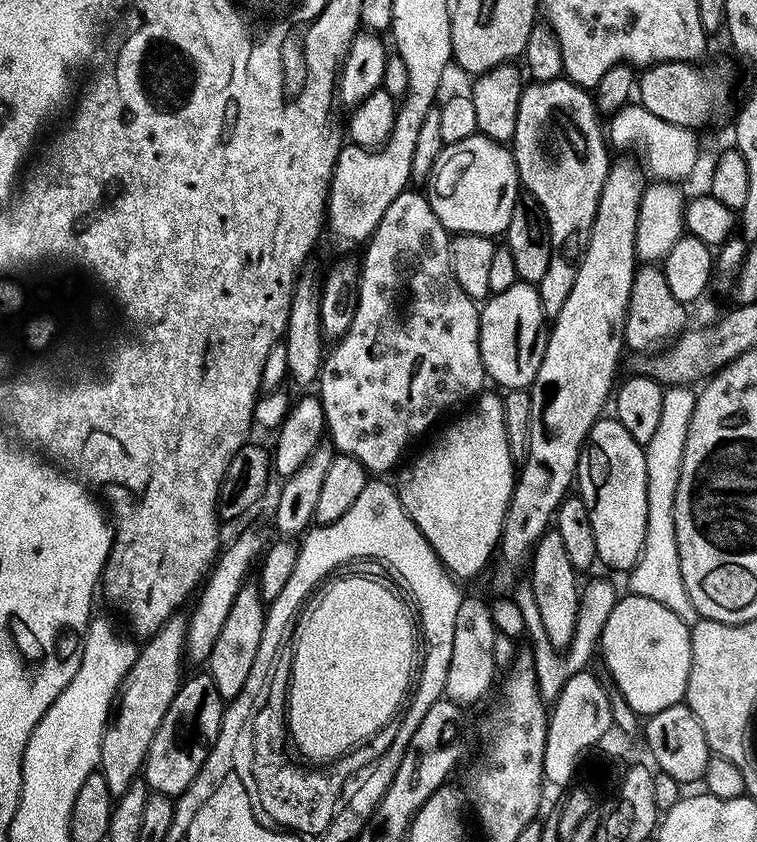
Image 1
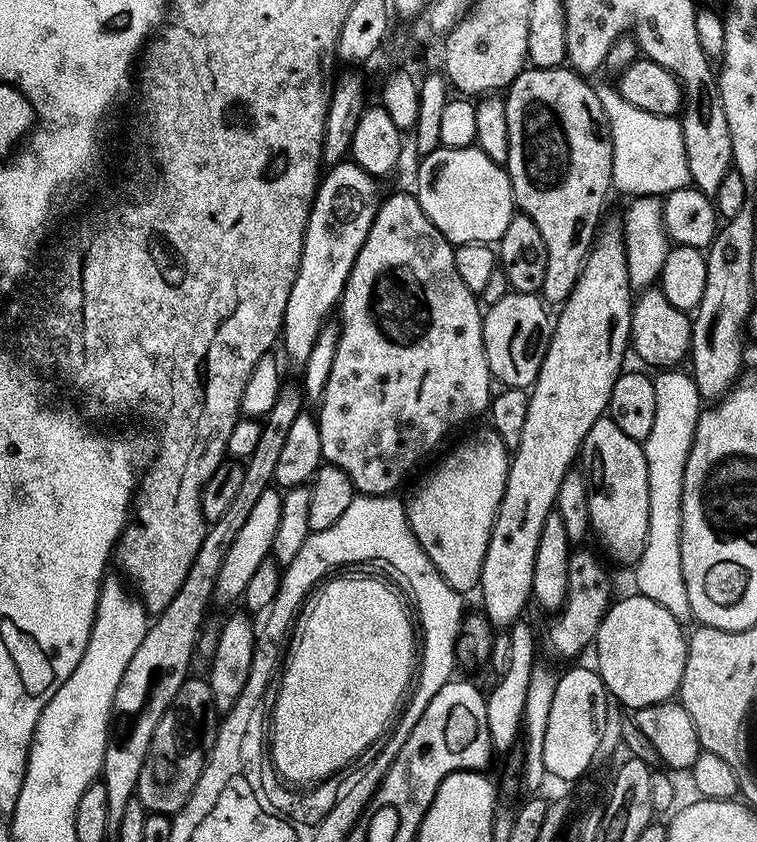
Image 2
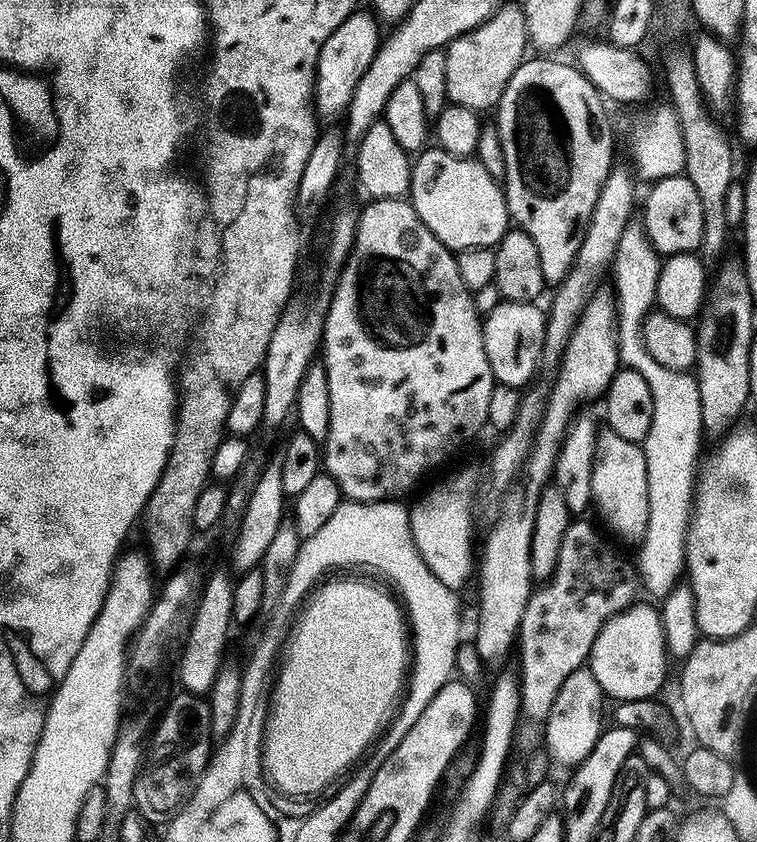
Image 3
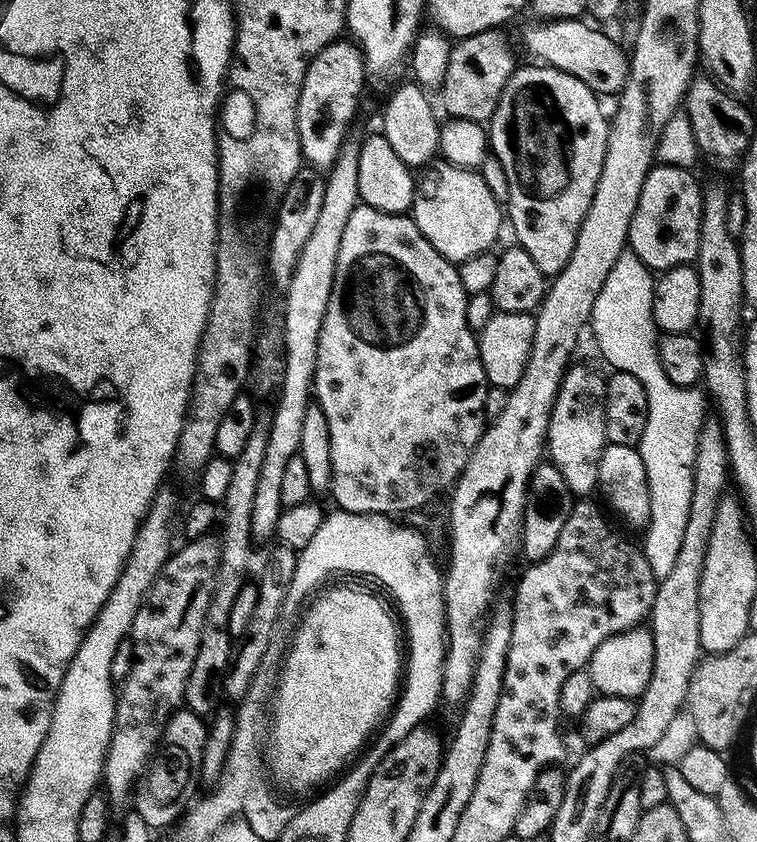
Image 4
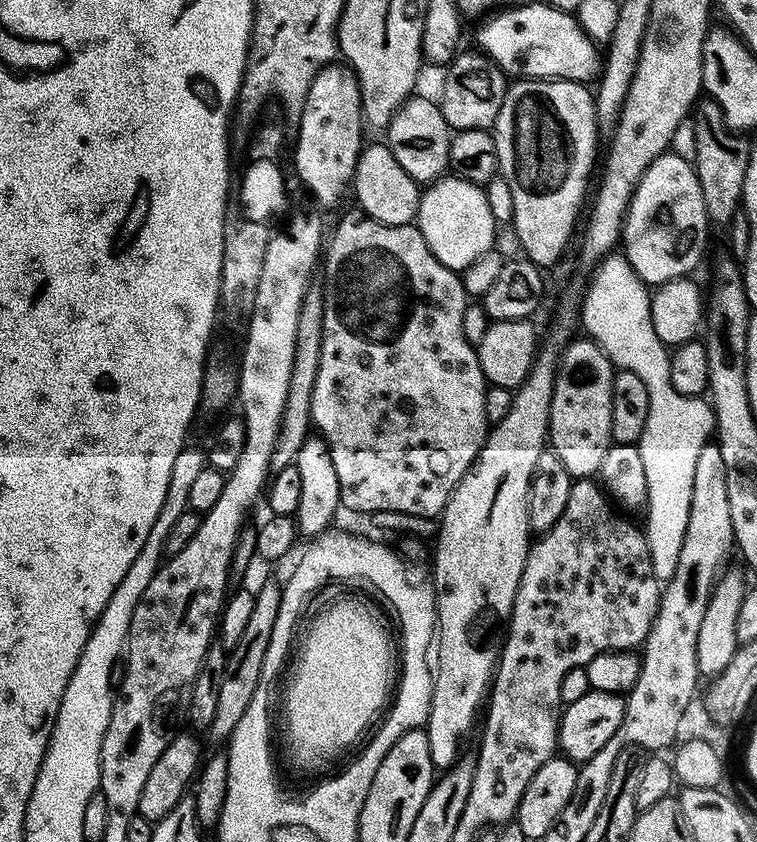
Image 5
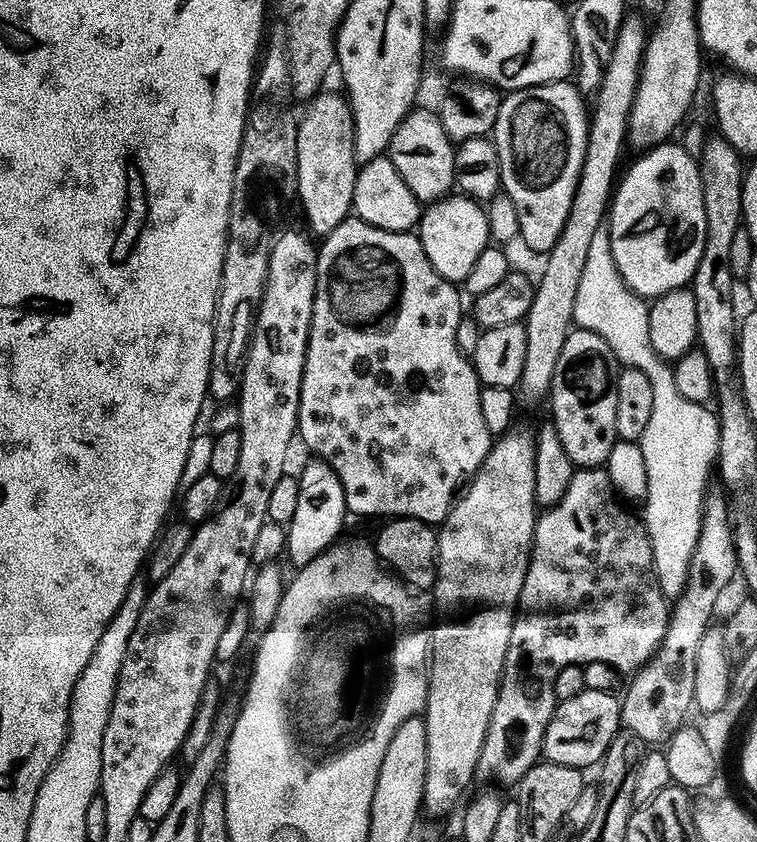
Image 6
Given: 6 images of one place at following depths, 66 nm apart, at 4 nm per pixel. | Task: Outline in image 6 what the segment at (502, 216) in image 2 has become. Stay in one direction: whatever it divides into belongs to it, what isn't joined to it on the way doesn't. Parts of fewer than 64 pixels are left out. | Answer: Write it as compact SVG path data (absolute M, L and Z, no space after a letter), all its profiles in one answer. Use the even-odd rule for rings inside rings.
M449 194L443 200L431 201L423 209L418 223L418 235L426 250L426 258L442 274L442 278L462 282L474 266L474 258L483 248L489 247L488 214L481 201L472 200L463 194Z

